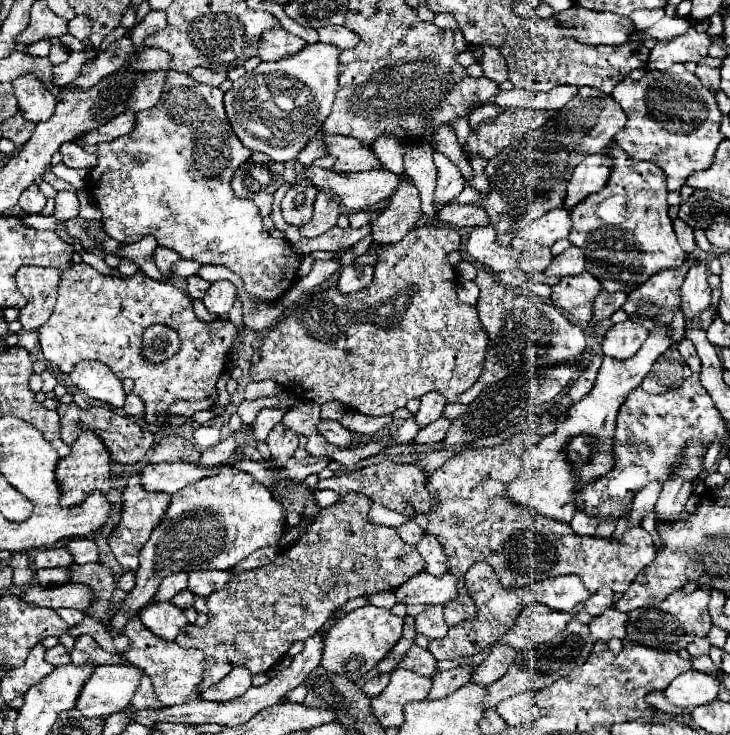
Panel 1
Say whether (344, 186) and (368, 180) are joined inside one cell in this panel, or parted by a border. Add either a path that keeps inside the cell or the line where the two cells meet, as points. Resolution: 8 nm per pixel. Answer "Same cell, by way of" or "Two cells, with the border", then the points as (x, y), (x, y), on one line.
Same cell, by way of (356, 186)

